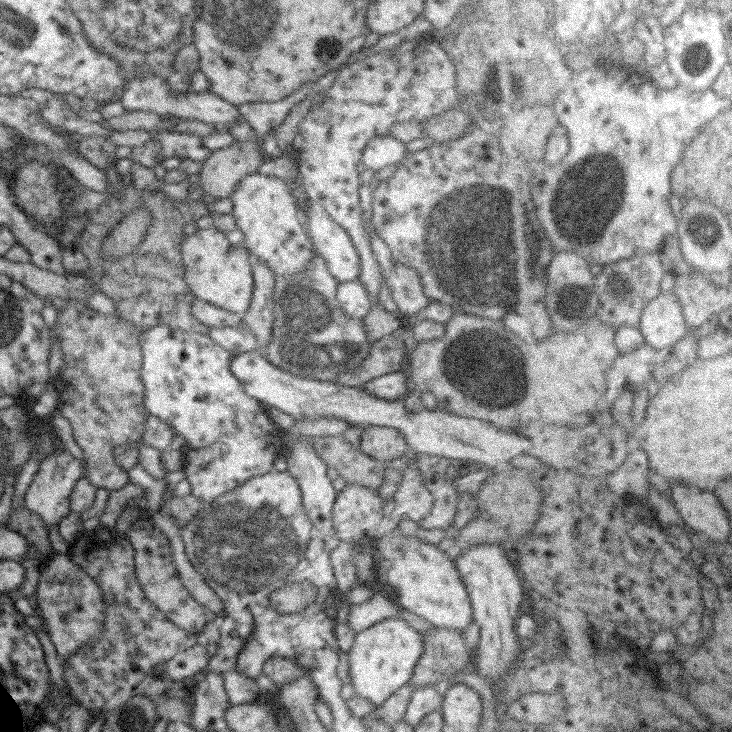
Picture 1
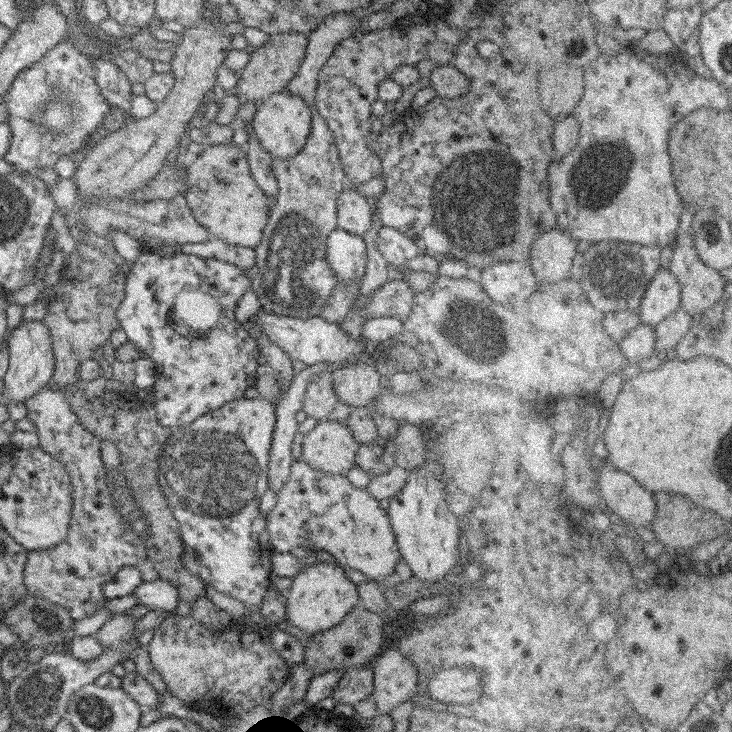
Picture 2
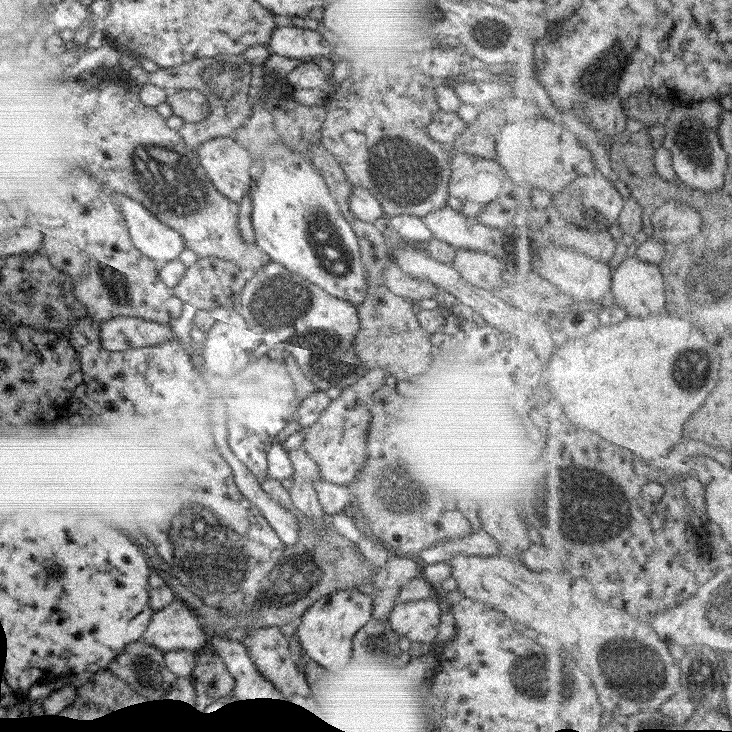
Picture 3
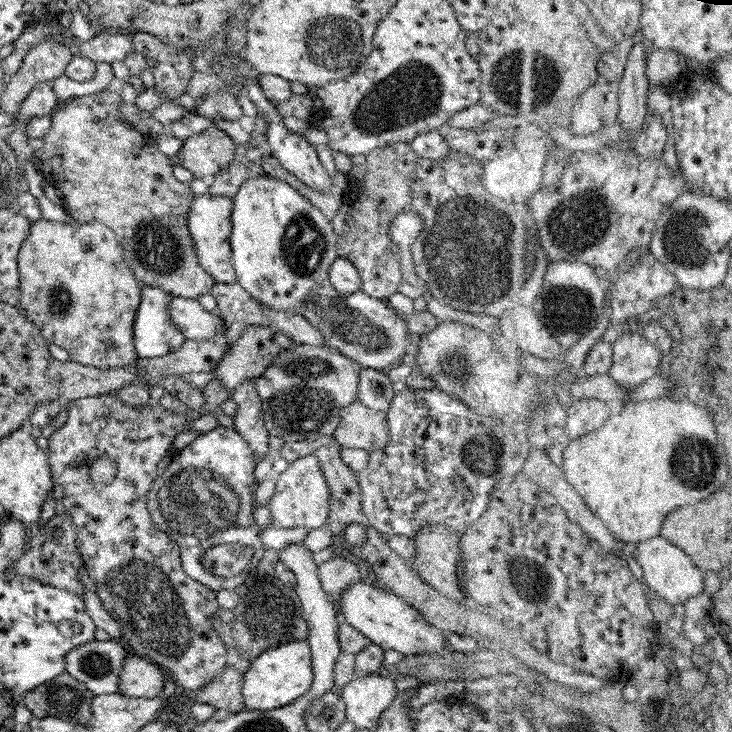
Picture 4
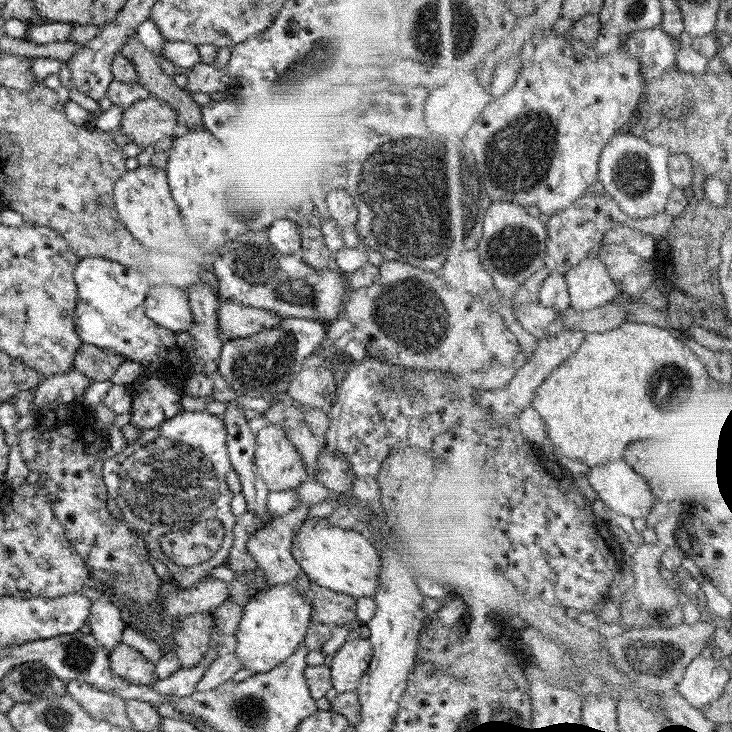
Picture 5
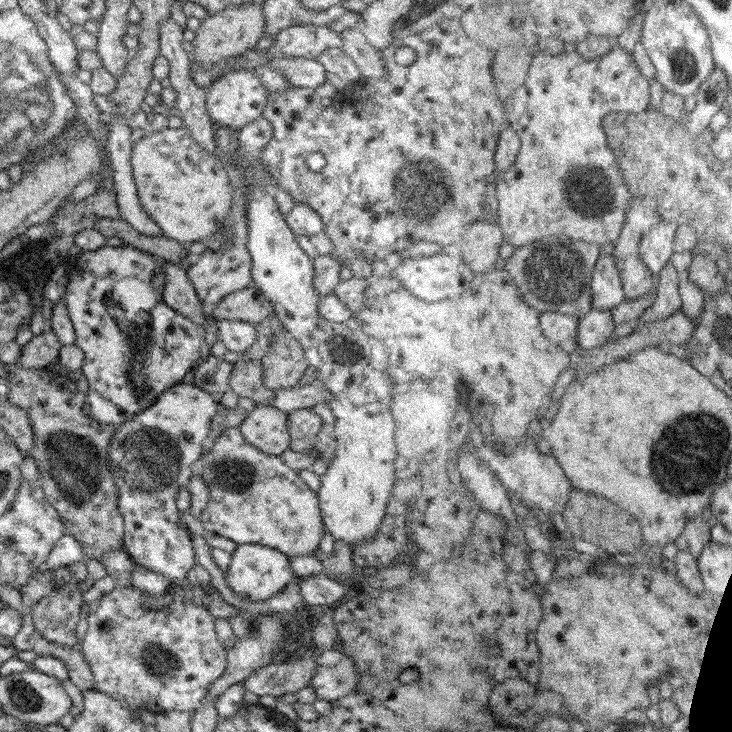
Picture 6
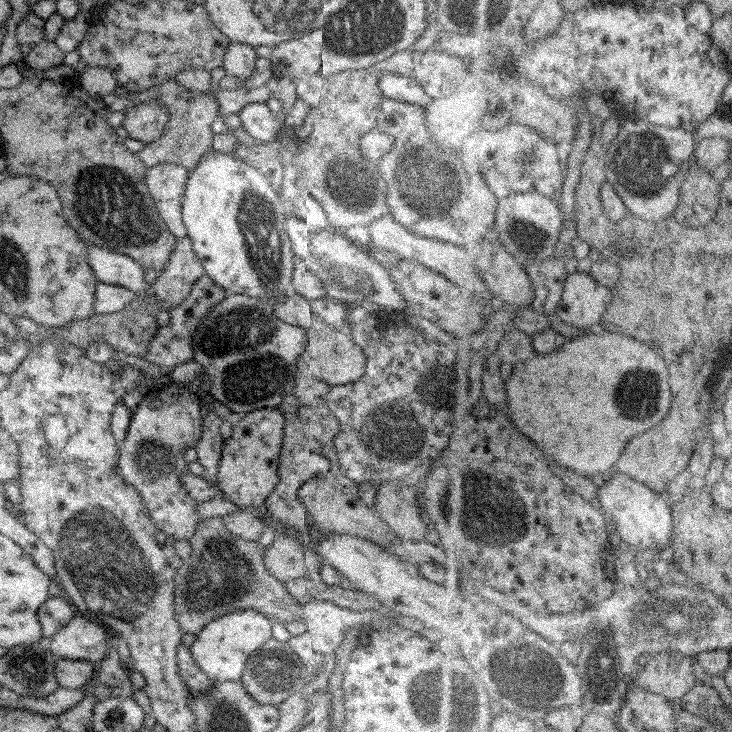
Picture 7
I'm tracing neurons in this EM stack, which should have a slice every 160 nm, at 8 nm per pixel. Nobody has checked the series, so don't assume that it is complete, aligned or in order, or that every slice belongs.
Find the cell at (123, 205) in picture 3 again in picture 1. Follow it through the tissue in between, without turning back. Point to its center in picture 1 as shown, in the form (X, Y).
(597, 452)

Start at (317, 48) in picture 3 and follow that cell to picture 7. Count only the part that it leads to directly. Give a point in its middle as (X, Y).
(239, 59)

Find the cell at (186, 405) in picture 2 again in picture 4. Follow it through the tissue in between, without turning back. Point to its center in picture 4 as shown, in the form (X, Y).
(155, 335)

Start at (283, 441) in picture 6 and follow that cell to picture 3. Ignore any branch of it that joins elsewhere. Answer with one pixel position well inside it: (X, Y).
(337, 442)

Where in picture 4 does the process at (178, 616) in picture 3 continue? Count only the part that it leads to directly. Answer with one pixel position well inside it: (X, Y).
(139, 678)

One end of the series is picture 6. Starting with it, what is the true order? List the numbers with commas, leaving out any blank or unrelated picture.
6, 2, 1, 5, 4, 7, 3

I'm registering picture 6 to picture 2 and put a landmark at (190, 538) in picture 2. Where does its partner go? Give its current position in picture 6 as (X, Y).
(120, 524)

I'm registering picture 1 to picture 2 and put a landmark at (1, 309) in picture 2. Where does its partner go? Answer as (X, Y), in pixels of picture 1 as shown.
(17, 416)

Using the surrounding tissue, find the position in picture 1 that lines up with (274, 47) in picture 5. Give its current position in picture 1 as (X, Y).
(334, 106)

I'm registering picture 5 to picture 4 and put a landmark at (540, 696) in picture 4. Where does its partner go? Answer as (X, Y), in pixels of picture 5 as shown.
(525, 636)

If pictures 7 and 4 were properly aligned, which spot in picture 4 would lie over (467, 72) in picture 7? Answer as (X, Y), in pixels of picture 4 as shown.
(511, 141)

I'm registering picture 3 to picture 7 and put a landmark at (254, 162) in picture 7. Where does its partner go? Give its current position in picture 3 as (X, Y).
(302, 130)

